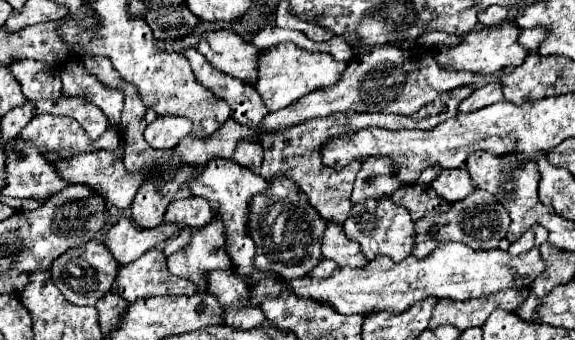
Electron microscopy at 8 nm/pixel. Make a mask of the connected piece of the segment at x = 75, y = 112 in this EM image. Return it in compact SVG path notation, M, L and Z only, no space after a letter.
M58 97L58 99L44 99L36 103L36 113L50 113L76 119L90 139L98 139L108 129L108 119L104 111L80 97Z

